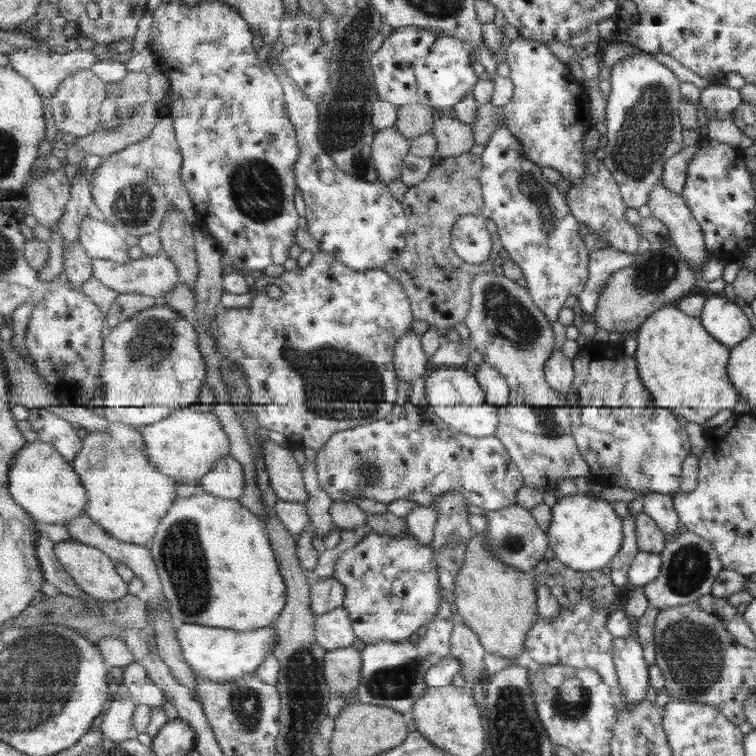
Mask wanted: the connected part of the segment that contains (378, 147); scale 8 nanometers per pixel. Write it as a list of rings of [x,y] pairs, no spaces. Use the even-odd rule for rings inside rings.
[[[394,127],[379,131],[372,142],[372,159],[383,182],[401,180],[404,160],[410,152],[411,139]]]

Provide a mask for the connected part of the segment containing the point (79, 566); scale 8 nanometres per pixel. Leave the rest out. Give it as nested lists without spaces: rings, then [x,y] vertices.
[[[69,540],[55,544],[54,551],[64,569],[89,597],[97,601],[119,601],[129,594],[130,584],[118,573],[116,562],[99,547]]]

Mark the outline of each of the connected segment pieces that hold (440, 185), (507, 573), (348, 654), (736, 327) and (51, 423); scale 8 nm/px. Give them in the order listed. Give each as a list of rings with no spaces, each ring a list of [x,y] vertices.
[[[463,153],[450,156],[434,164],[433,172],[418,185],[408,188],[402,205],[410,219],[410,234],[405,250],[399,258],[385,268],[395,277],[409,295],[415,320],[425,320],[429,327],[436,328],[444,341],[445,334],[464,322],[472,307],[472,284],[477,275],[493,273],[495,260],[502,245],[496,222],[488,218],[486,223],[494,244],[490,260],[483,265],[470,264],[462,260],[452,248],[452,228],[466,214],[483,213],[485,200],[480,176],[483,172],[482,155]]]
[[[485,533],[470,540],[466,561],[457,575],[455,602],[464,623],[479,635],[481,644],[488,653],[505,658],[518,658],[526,652],[526,640],[530,630],[540,620],[536,575],[513,568],[499,560],[488,548]]]
[[[353,647],[330,649],[324,657],[329,688],[352,695],[361,682],[362,651]]]
[[[723,295],[706,298],[698,319],[705,332],[728,349],[753,332],[749,316]]]
[[[34,408],[29,412],[27,420],[39,439],[55,445],[65,461],[73,463],[84,445],[84,439],[77,434],[77,429],[72,428],[69,421],[57,416],[48,408]]]

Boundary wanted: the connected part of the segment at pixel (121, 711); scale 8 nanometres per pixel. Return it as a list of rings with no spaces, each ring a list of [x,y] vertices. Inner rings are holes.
[[[117,700],[112,702],[107,716],[104,715],[100,724],[102,735],[115,741],[125,742],[137,739],[139,731],[134,727],[133,717],[137,704],[130,700]]]

